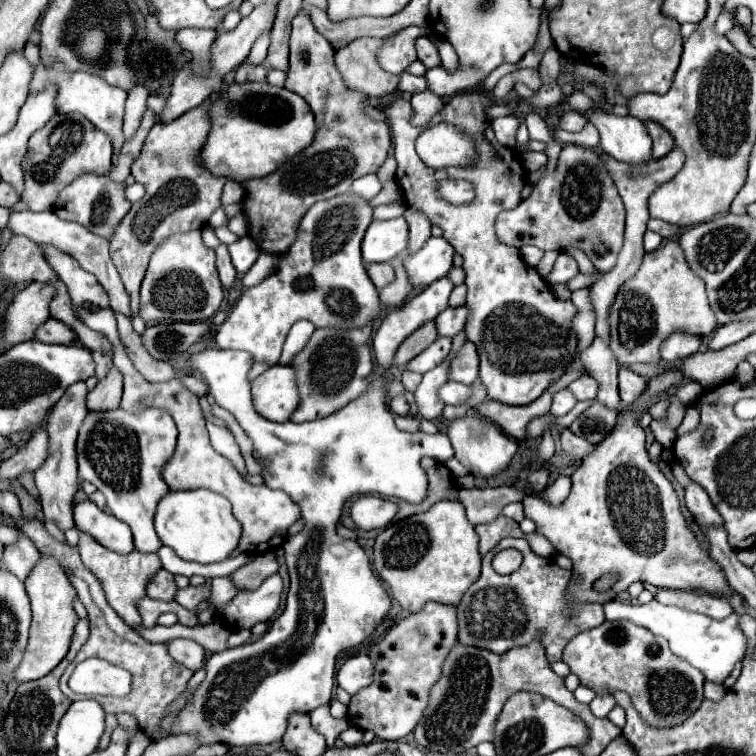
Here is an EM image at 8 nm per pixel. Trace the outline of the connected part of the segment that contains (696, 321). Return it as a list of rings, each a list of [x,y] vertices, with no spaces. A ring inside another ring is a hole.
[[[666,241],[656,251],[644,255],[640,271],[620,287],[610,315],[612,351],[620,365],[660,361],[658,347],[672,331],[708,337],[714,329],[716,317],[708,305],[704,281],[688,267],[678,241]]]

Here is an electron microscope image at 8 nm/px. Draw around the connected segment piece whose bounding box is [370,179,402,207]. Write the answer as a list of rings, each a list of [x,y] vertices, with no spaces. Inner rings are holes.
[[[390,179],[388,183],[382,185],[382,191],[370,201],[370,205],[372,205],[372,207],[378,207],[378,205],[382,205],[382,203],[398,201],[400,197],[402,197],[402,193],[400,193],[400,185],[398,185],[398,181],[396,181],[396,179]]]

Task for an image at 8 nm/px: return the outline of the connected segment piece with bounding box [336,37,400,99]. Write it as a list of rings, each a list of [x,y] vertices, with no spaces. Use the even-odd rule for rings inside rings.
[[[354,39],[348,47],[336,51],[336,67],[348,87],[368,93],[370,99],[382,99],[398,91],[398,75],[380,69],[374,57],[374,47],[382,45],[380,39]]]

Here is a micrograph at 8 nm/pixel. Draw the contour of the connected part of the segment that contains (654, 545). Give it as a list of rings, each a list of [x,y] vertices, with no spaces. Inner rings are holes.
[[[638,409],[622,411],[612,433],[572,473],[572,491],[562,505],[554,507],[536,495],[526,495],[522,505],[524,515],[536,523],[536,533],[544,535],[558,553],[574,563],[564,617],[572,617],[582,603],[604,605],[616,599],[634,581],[652,583],[662,589],[702,589],[716,595],[734,593],[720,563],[708,557],[696,535],[686,527],[672,483],[650,459],[644,447]],[[672,555],[678,555],[678,559],[668,563]],[[604,573],[618,573],[620,579],[608,593],[600,595],[592,591],[592,583]],[[576,581],[584,587],[578,587]]]

